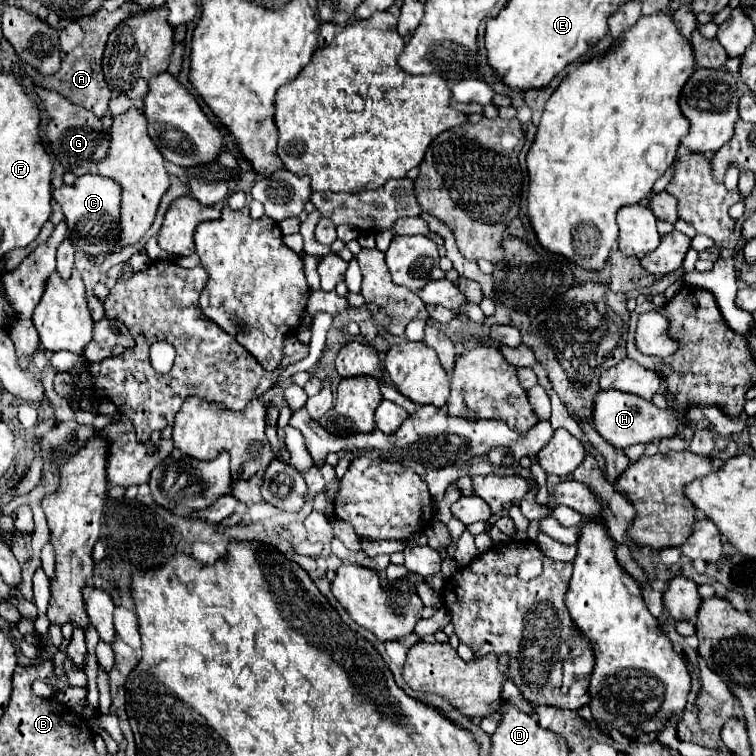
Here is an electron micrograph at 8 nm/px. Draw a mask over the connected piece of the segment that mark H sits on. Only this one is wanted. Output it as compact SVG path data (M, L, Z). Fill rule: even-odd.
M601 391L599 399L595 399L593 427L607 443L617 449L625 449L635 443L651 443L661 441L665 437L675 437L681 427L681 421L671 409L659 409L651 401L641 399L639 395L625 391Z

